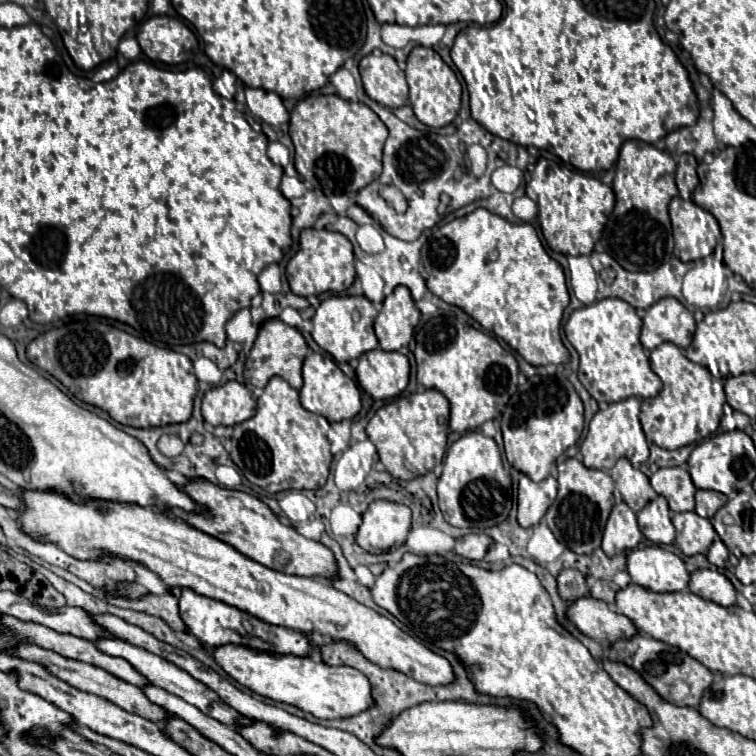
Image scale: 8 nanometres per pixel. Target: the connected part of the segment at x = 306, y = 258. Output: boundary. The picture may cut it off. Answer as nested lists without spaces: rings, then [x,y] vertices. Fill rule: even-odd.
[[[306,228],[300,234],[300,250],[290,258],[286,266],[286,278],[290,284],[290,290],[298,296],[312,296],[312,294],[322,294],[322,292],[342,292],[346,290],[354,278],[354,252],[352,244],[346,236],[340,232],[330,232],[330,230],[318,230],[318,228]]]

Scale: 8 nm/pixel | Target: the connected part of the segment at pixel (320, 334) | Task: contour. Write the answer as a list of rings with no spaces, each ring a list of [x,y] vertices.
[[[330,296],[316,308],[316,314],[312,318],[312,338],[320,348],[332,354],[336,362],[348,362],[364,352],[378,348],[378,340],[372,328],[376,316],[378,310],[366,296]]]

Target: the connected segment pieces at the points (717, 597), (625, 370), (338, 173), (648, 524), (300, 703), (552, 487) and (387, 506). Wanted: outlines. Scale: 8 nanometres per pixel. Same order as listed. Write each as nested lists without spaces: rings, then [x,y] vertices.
[[[710,568],[694,570],[690,574],[688,588],[692,594],[704,600],[710,600],[714,604],[720,604],[720,606],[736,604],[736,590],[732,582],[718,570],[710,570]]]
[[[620,298],[598,300],[570,314],[564,332],[580,356],[578,380],[594,400],[620,402],[630,396],[650,398],[660,392],[660,378],[652,372],[648,354],[640,344],[640,328],[642,320],[636,310]]]
[[[310,94],[294,106],[290,112],[290,138],[296,148],[294,166],[296,172],[302,176],[304,182],[308,182],[314,190],[322,190],[324,194],[356,194],[360,188],[374,182],[382,172],[382,146],[386,142],[388,128],[382,124],[382,120],[364,104],[344,100],[336,94],[324,96],[324,94]]]
[[[662,496],[648,502],[646,508],[642,508],[636,514],[636,518],[638,518],[638,526],[640,526],[642,534],[648,540],[652,540],[654,544],[672,544],[674,542],[676,530],[672,526],[668,502]]]
[[[224,644],[212,650],[212,658],[222,670],[252,692],[276,702],[292,704],[316,718],[348,718],[372,706],[368,678],[348,666],[326,666],[314,662],[310,656],[284,656],[258,652],[242,644]]]
[[[522,476],[518,482],[517,521],[522,528],[536,526],[550,504],[556,499],[556,479],[548,476],[542,482],[532,482],[528,476]]]
[[[376,500],[362,514],[362,524],[356,532],[356,544],[370,554],[398,548],[410,532],[412,512],[406,504]]]

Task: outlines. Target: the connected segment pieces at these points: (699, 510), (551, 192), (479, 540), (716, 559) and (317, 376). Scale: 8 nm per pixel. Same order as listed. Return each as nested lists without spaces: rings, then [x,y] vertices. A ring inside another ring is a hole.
[[[698,490],[696,492],[696,514],[702,518],[712,518],[718,508],[726,504],[726,496],[714,490]]]
[[[540,158],[530,182],[526,186],[526,196],[538,204],[538,222],[546,244],[554,252],[580,256],[592,254],[596,240],[602,236],[602,228],[608,214],[614,208],[614,192],[610,186],[602,184],[598,178],[572,170],[560,162]]]
[[[466,534],[456,540],[454,552],[466,560],[482,560],[490,544],[492,538],[486,534]]]
[[[720,538],[714,540],[714,544],[710,546],[706,558],[710,560],[710,564],[714,564],[718,568],[724,568],[724,570],[732,570],[736,566],[736,558],[732,556],[732,552],[724,546],[724,542]]]
[[[310,354],[304,360],[302,366],[304,386],[300,390],[300,402],[306,410],[316,412],[324,416],[328,422],[340,422],[340,420],[352,420],[360,412],[360,390],[354,380],[350,380],[338,364],[328,354]]]

